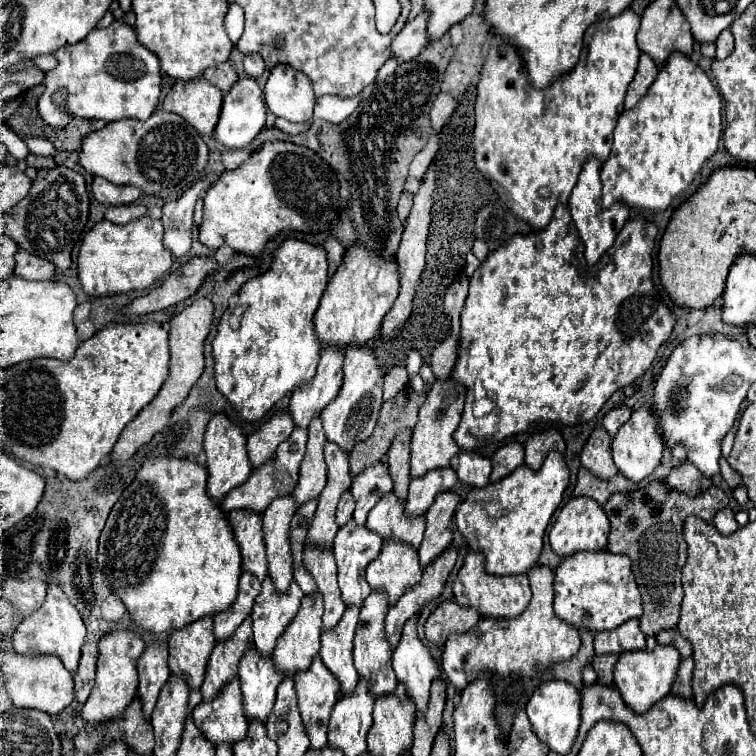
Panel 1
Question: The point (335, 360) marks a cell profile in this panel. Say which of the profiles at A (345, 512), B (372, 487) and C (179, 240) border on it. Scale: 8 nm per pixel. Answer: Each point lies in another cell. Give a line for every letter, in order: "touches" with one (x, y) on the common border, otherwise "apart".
A: apart
B: apart
C: apart

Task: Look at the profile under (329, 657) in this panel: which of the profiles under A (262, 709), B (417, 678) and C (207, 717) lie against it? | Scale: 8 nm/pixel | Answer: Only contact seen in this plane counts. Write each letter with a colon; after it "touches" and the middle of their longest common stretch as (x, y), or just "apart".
A: apart
B: apart
C: apart

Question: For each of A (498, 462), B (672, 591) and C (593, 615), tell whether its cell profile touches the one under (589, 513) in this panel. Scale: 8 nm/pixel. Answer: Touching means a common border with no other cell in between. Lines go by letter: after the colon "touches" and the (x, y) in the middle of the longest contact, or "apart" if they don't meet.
A: apart
B: touches (610, 525)
C: touches (583, 550)

